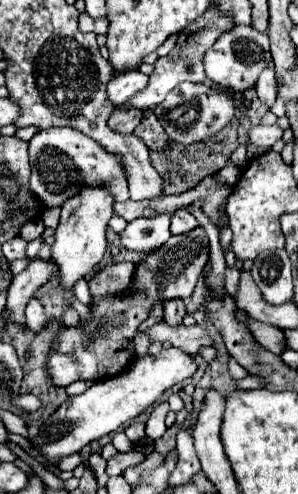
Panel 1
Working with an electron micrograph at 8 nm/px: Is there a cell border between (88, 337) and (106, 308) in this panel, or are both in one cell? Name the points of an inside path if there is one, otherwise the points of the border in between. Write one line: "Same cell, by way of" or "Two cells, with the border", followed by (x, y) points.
Same cell, by way of (95, 322)

